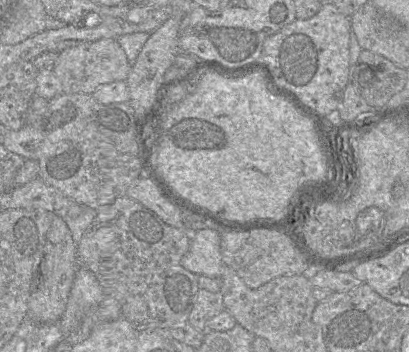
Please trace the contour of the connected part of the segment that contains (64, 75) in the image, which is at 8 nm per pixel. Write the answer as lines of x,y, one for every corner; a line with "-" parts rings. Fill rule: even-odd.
100,38
63,49
51,69
60,80
63,93
91,94
101,84
125,81
131,63
117,39

